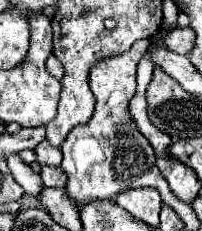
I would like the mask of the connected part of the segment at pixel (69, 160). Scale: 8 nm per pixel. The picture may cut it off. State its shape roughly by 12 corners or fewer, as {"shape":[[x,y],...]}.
{"shape":[[151,40],[93,66],[97,100],[61,146],[79,208],[147,186],[173,194],[127,116]]}

